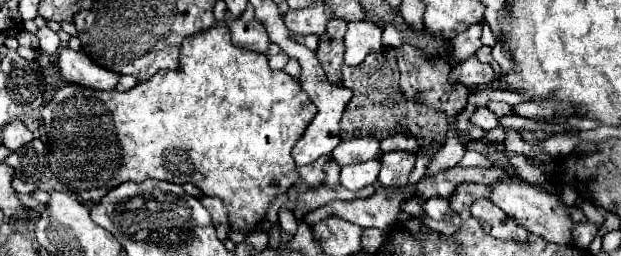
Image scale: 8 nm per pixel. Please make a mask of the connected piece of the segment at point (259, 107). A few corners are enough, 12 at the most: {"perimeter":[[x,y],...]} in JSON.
{"perimeter":[[220,22],[128,92],[68,84],[82,202],[190,182],[258,224],[296,184],[300,82]]}

